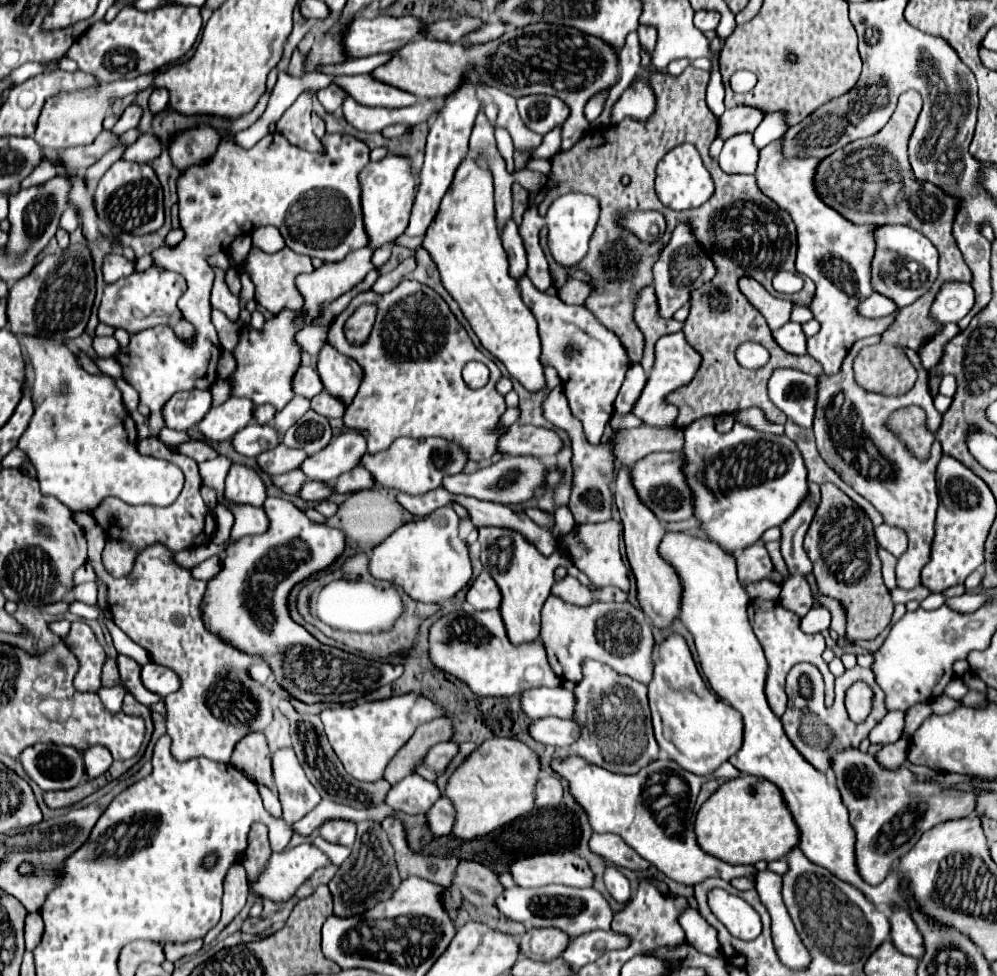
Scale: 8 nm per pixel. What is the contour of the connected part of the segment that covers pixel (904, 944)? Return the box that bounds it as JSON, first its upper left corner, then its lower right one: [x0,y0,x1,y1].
[891,910,925,958]

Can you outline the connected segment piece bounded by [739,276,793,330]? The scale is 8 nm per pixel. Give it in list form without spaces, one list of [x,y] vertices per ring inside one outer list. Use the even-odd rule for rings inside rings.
[[[743,276],[739,280],[739,288],[749,298],[749,302],[765,316],[771,330],[777,330],[789,322],[791,308],[793,308],[793,304],[789,300],[771,296],[759,282],[755,282],[753,278],[747,278],[747,276]]]

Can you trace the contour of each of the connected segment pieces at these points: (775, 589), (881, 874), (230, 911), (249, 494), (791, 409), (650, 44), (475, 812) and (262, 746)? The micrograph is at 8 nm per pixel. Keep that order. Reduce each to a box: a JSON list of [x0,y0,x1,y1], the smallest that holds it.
[[747,578,781,600],[831,748,975,884],[203,868,247,944],[225,464,267,506],[769,368,817,428],[637,26,657,54],[443,738,541,840],[231,732,275,792]]

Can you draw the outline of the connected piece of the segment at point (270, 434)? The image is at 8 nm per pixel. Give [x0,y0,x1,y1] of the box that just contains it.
[233,424,279,456]

